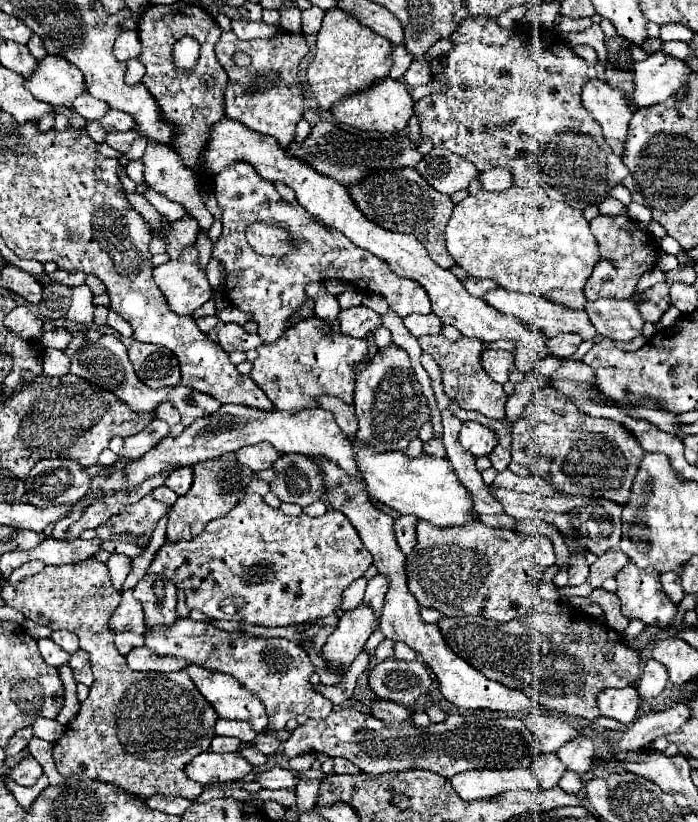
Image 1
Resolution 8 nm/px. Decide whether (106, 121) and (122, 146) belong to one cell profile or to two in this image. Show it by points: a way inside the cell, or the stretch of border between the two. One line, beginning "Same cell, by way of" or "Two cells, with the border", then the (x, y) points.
Two cells, with the border (108, 133), (126, 132), (127, 130), (134, 130), (137, 127)

